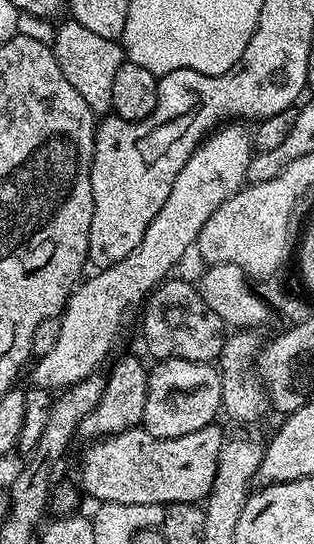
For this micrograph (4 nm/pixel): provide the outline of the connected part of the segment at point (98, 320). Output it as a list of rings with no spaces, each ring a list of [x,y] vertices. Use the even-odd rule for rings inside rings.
[[[225,123],[210,132],[191,159],[187,159],[183,171],[179,171],[175,187],[171,187],[171,195],[167,195],[167,203],[163,203],[159,215],[151,219],[151,227],[147,227],[139,247],[135,247],[127,259],[106,269],[97,269],[94,277],[86,276],[70,292],[65,312],[60,316],[59,343],[55,343],[55,347],[38,360],[41,362],[33,369],[34,386],[65,391],[94,376],[100,370],[97,368],[104,363],[105,356],[112,351],[129,309],[137,304],[138,308],[172,274],[169,272],[184,259],[185,252],[196,246],[203,223],[215,215],[223,202],[245,188],[247,167],[255,150],[250,130],[241,125],[244,124]]]

